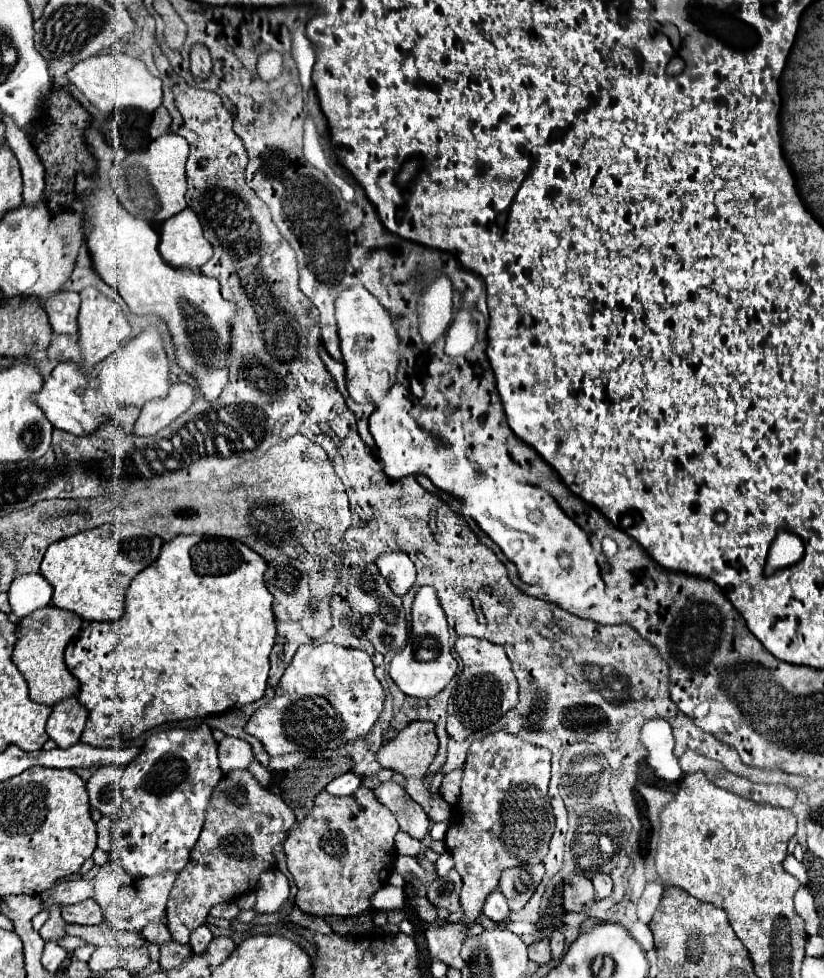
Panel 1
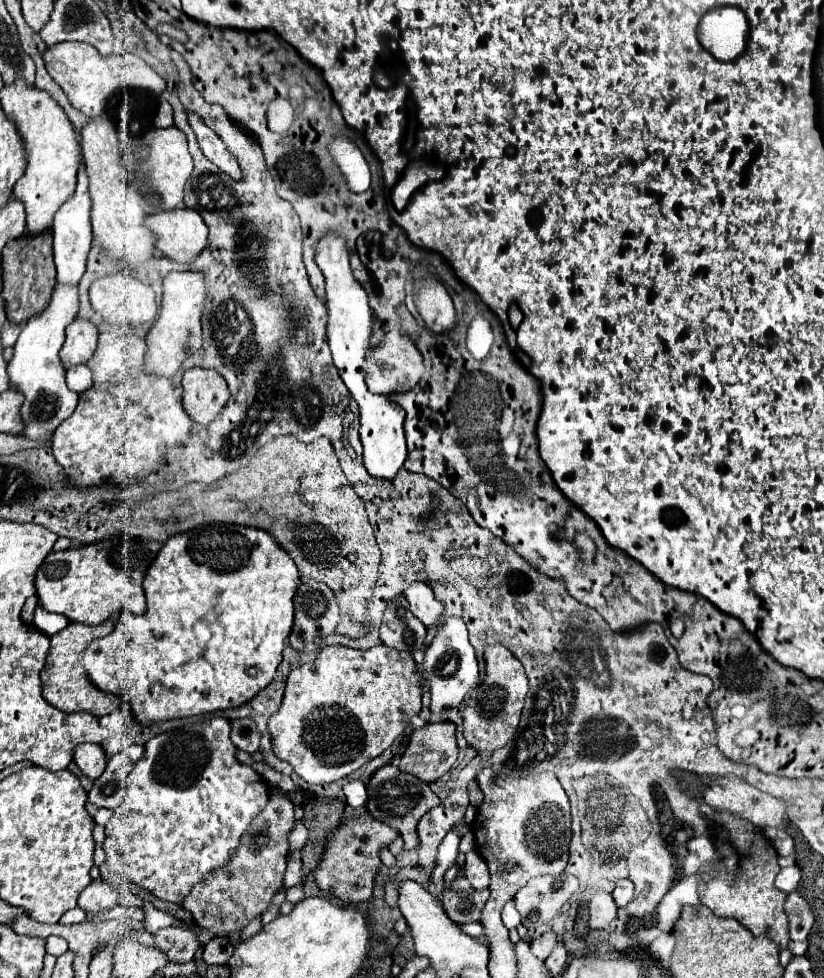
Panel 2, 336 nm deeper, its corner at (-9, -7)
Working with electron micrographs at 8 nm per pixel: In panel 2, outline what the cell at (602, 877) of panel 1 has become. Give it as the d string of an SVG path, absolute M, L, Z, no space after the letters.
M617 880L615 890L613 890L613 900L617 906L625 906L629 904L633 898L633 882L631 880Z

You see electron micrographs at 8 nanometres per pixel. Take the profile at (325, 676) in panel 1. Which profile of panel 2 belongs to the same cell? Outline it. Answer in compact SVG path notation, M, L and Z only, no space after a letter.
M339 644L325 646L313 662L291 670L281 708L267 722L275 756L289 762L309 784L325 784L349 776L365 762L383 754L405 730L411 718L421 712L419 680L421 674L409 652L399 652L385 644L369 650L351 650Z

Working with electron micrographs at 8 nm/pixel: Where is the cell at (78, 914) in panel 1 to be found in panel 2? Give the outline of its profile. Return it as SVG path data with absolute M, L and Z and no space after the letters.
M93 880L81 894L77 906L87 912L89 918L93 918L101 910L109 910L117 904L117 892L103 880Z

